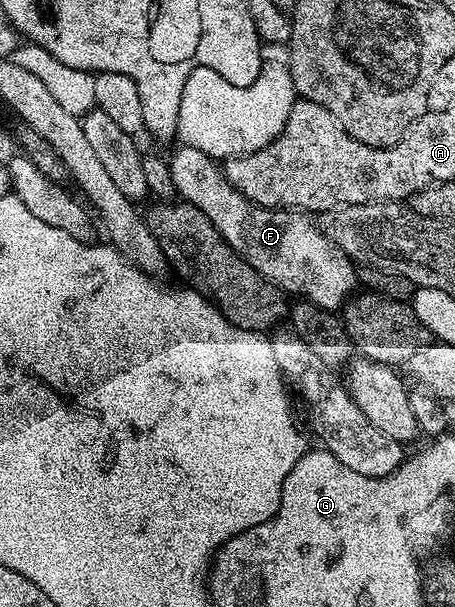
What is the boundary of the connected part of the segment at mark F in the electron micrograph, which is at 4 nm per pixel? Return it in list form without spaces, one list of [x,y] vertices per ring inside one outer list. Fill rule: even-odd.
[[[176,146],[175,156],[170,156],[171,173],[173,175],[173,185],[175,194],[182,202],[191,203],[221,233],[224,241],[242,255],[243,260],[251,266],[261,277],[265,277],[269,282],[275,284],[280,291],[290,293],[295,297],[302,297],[306,302],[317,305],[326,311],[338,312],[343,304],[347,302],[349,296],[357,287],[357,267],[325,232],[317,226],[310,214],[306,211],[296,211],[294,209],[276,209],[274,207],[258,207],[256,203],[250,203],[242,193],[239,192],[223,176],[223,168],[210,155],[201,153],[201,149],[192,147]]]

